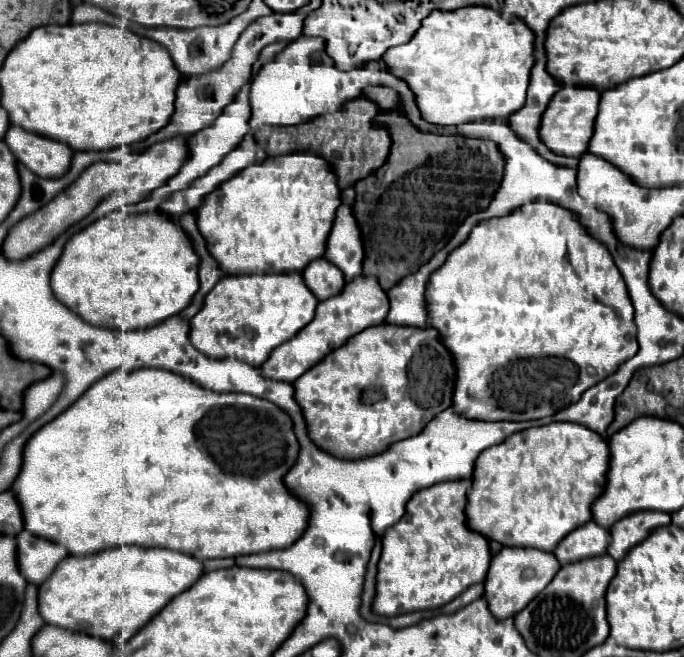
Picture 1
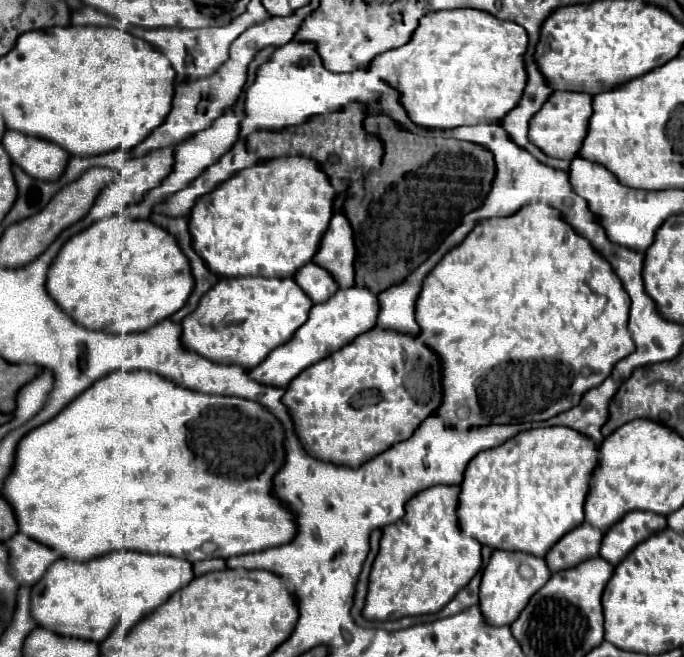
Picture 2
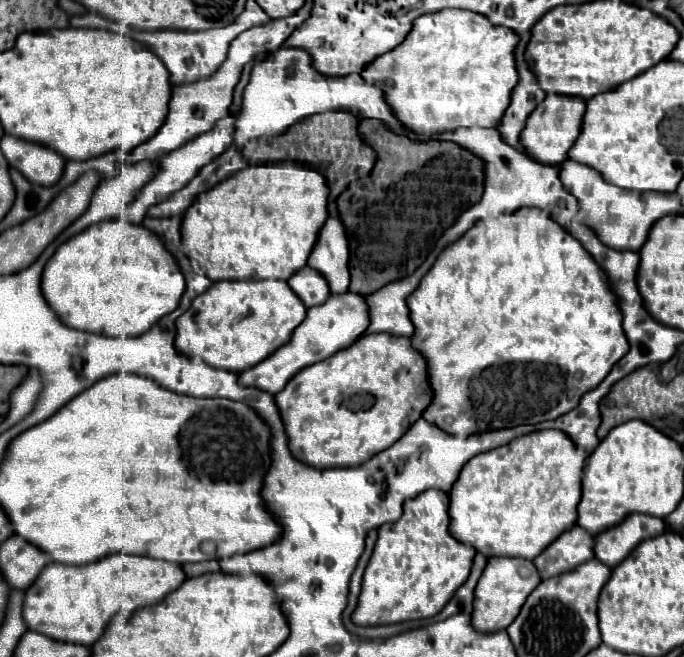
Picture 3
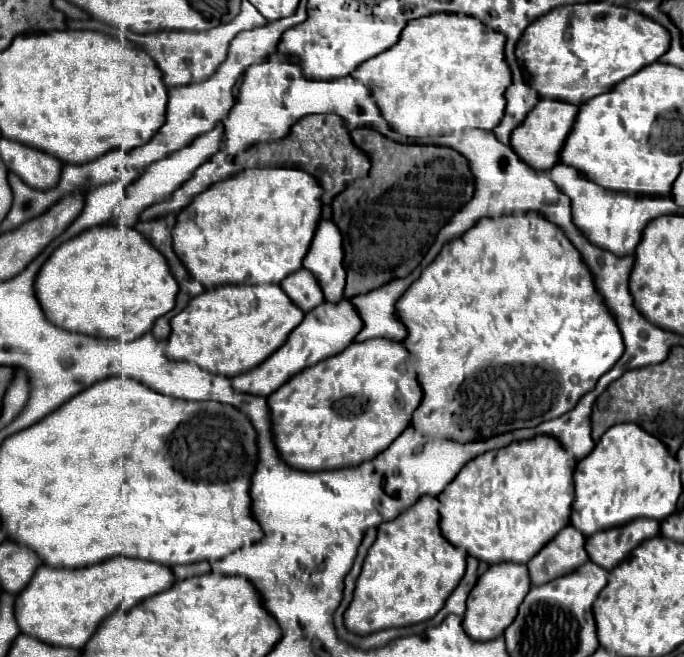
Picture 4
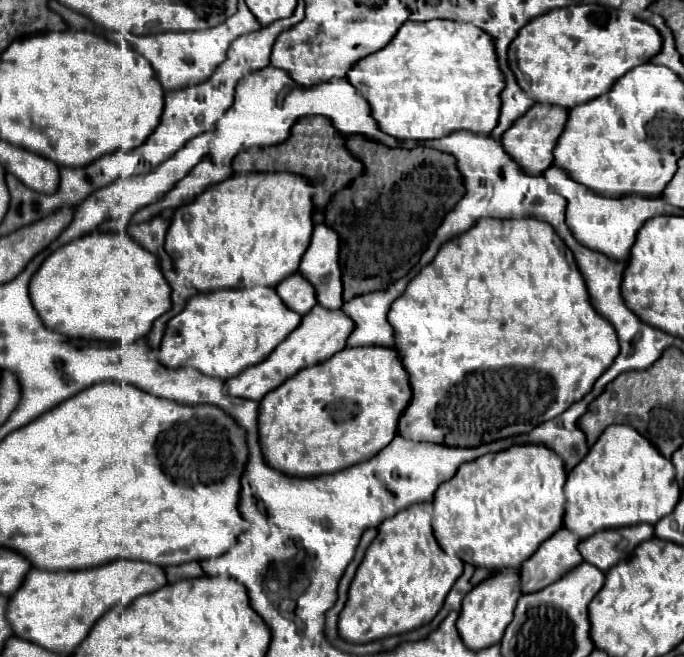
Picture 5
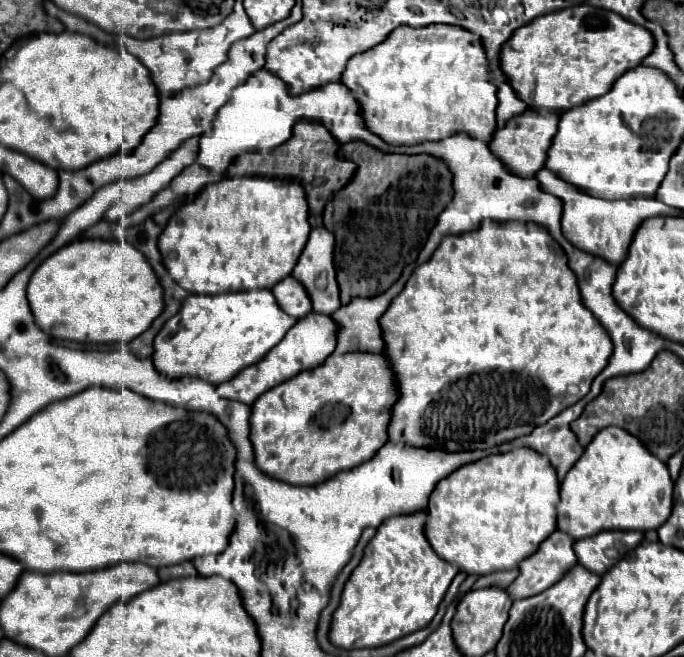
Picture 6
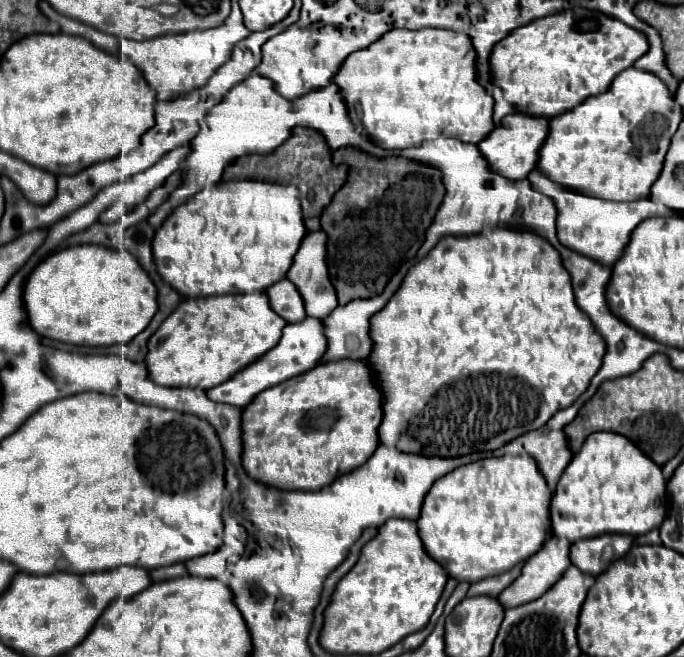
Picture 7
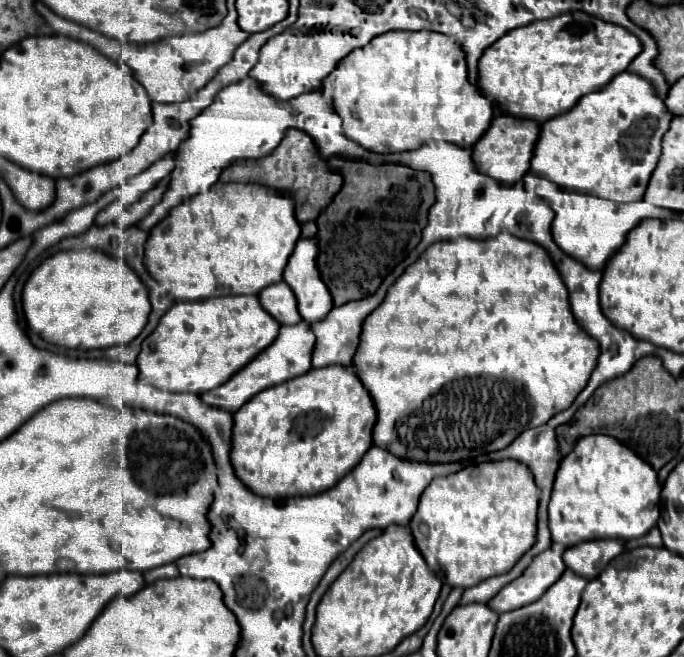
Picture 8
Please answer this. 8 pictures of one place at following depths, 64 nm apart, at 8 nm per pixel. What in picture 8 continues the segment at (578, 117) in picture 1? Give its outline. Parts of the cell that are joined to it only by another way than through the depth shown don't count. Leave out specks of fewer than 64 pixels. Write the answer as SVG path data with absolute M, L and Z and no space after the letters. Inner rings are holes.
M498 116L492 120L490 128L482 134L482 138L472 146L472 162L480 174L486 174L494 180L500 180L502 186L512 186L528 172L530 158L534 152L534 142L538 138L538 128L534 120Z

